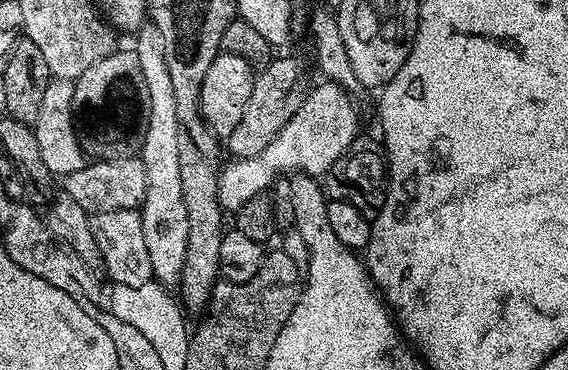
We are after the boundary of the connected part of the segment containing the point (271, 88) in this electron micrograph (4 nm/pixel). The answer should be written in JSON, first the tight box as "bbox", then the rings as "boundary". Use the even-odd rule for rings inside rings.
{"bbox":[224,57,308,158],"boundary":[[[275,57],[255,77],[252,96],[248,96],[248,105],[244,108],[244,116],[240,116],[240,124],[236,124],[232,136],[225,139],[224,146],[231,150],[234,158],[258,158],[272,140],[296,116],[296,108],[300,108],[303,98],[308,93],[308,85],[302,79],[302,70],[290,58]]]}

